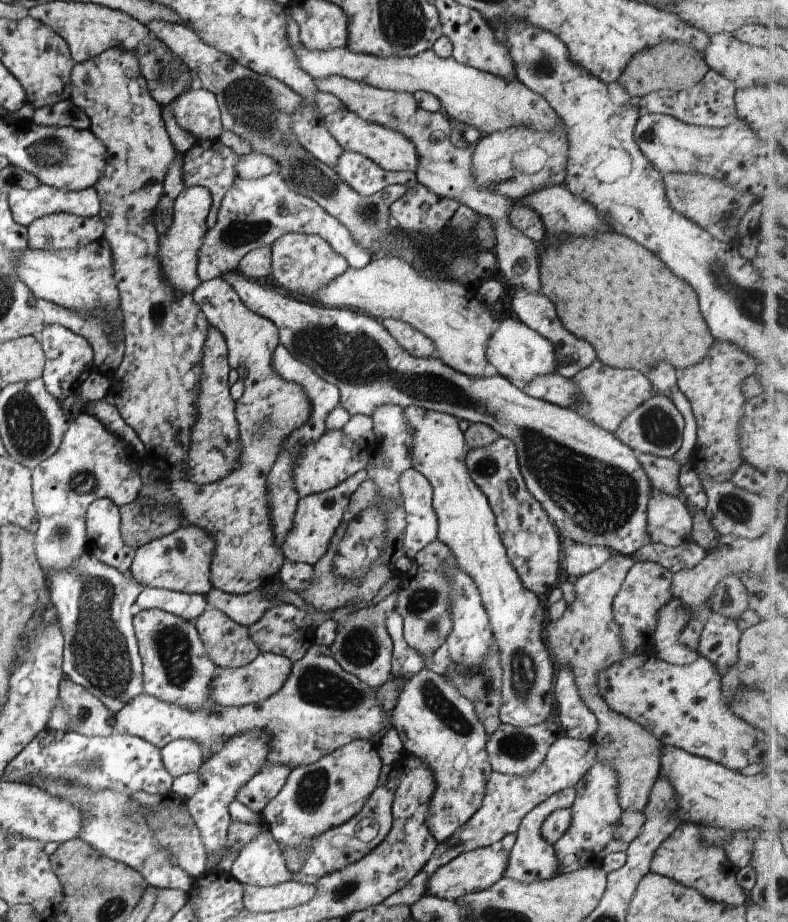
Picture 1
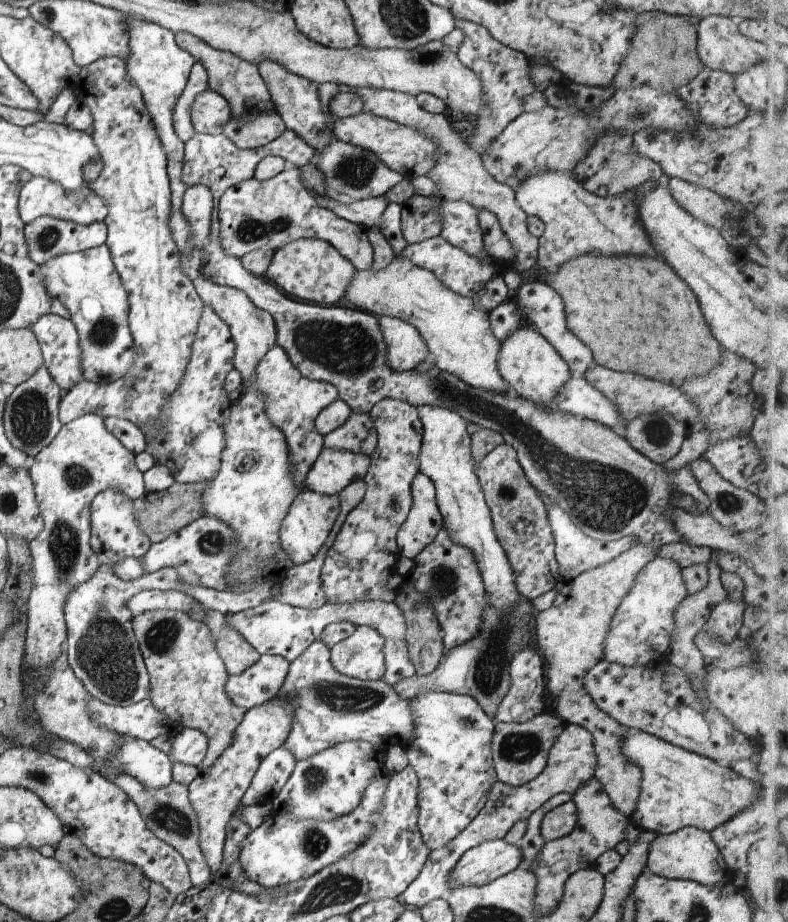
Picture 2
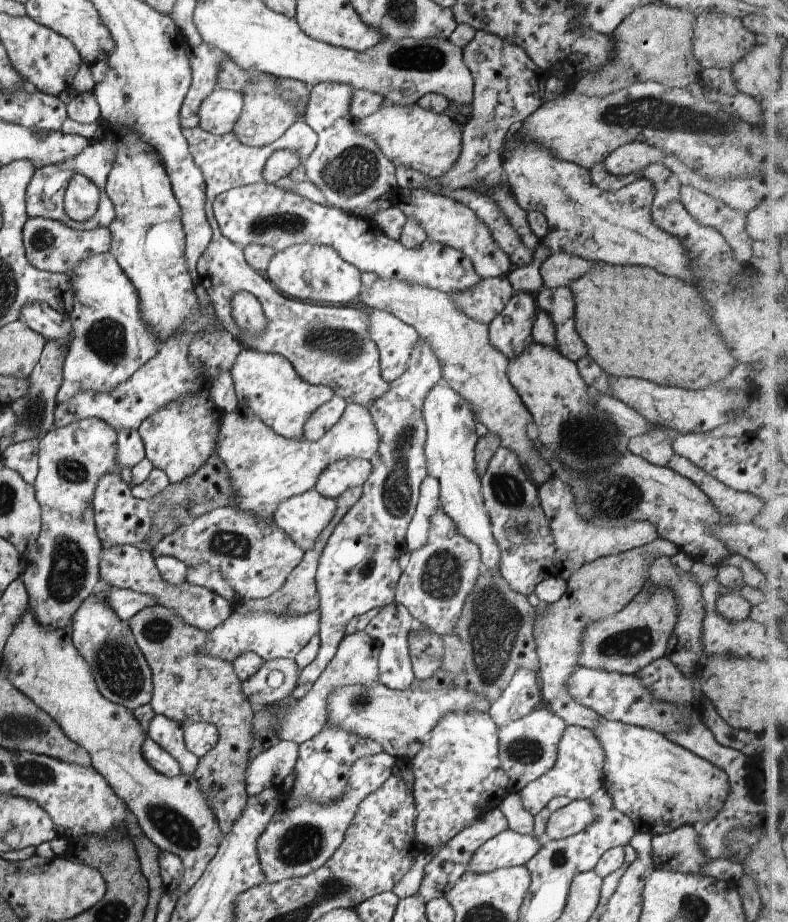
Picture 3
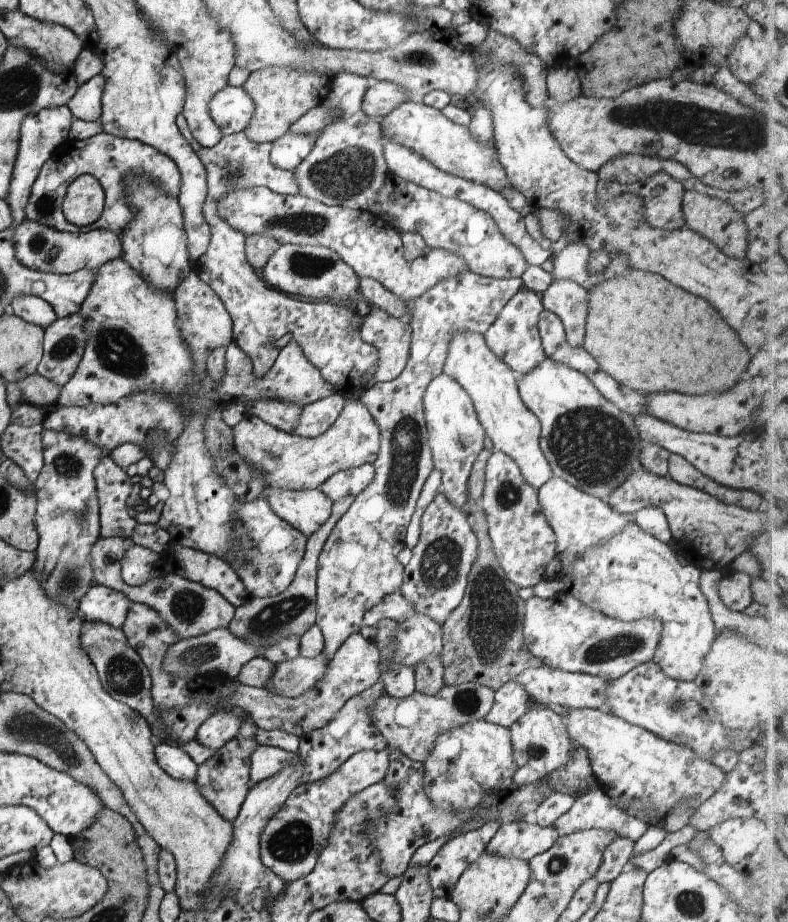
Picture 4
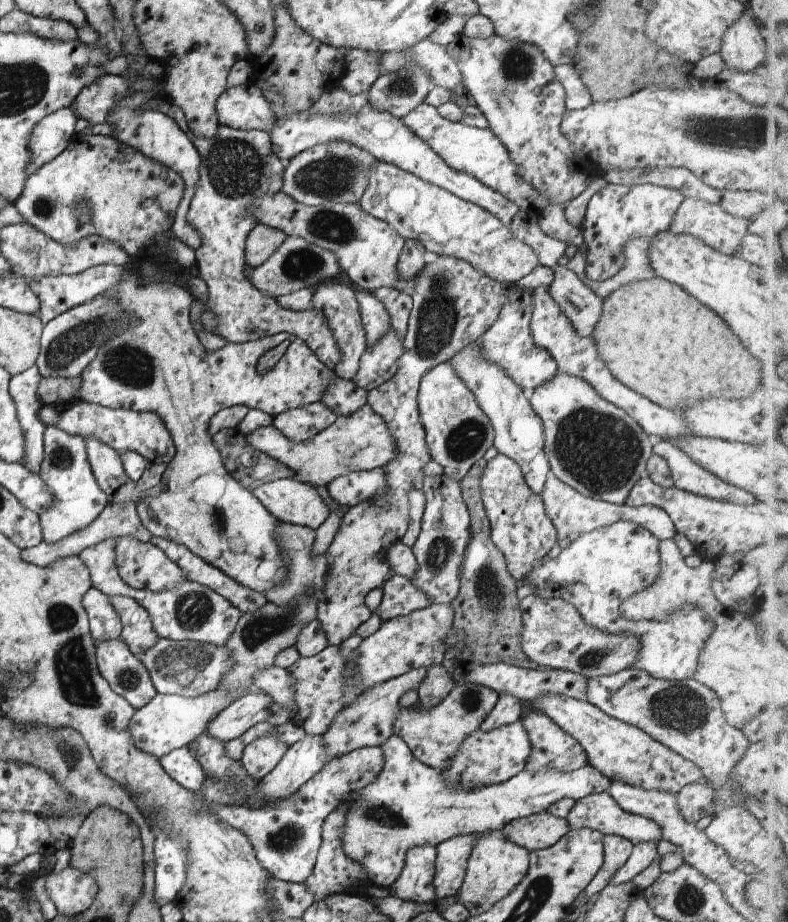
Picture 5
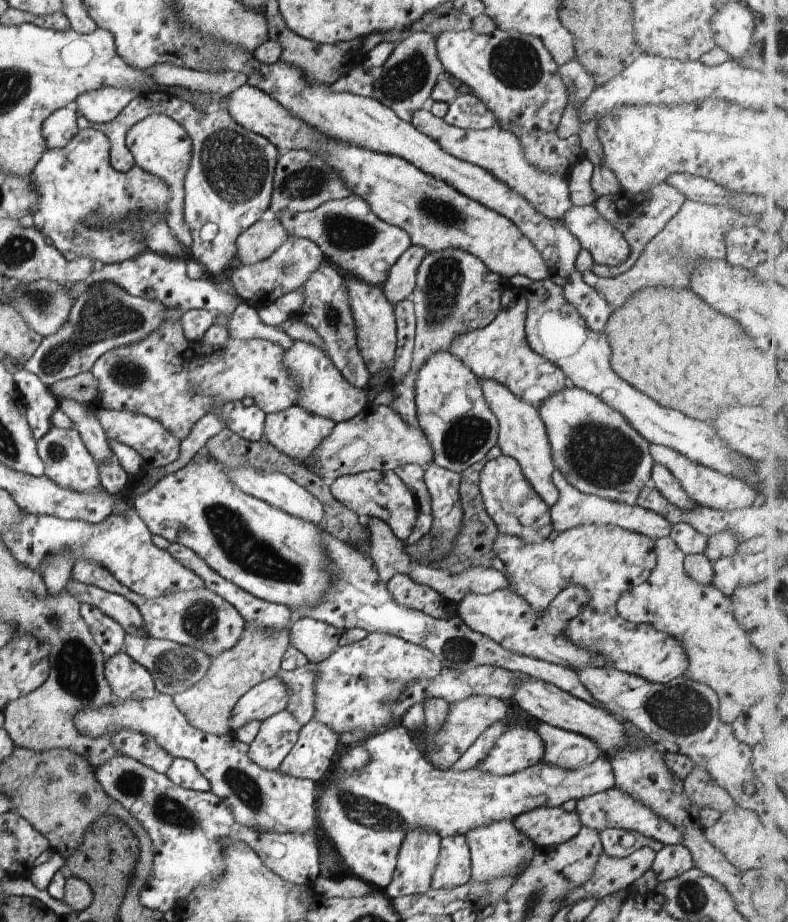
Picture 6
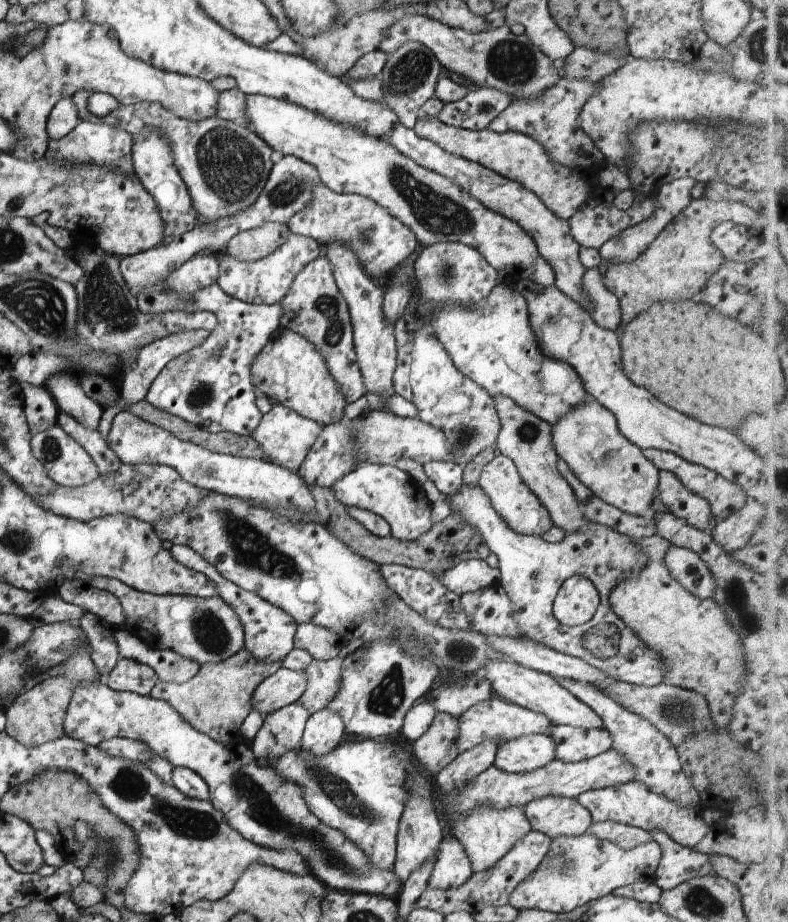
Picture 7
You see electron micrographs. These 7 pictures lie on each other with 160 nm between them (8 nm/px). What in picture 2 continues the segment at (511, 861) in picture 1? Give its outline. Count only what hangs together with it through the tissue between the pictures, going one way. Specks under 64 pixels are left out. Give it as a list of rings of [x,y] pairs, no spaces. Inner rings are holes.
[[[559,793],[548,798],[543,804],[539,805],[539,808],[535,809],[535,812],[531,813],[531,816],[527,817],[526,827],[523,836],[517,840],[514,844],[520,851],[520,858],[529,864],[527,870],[531,870],[531,864],[533,864],[534,858],[537,856],[540,848],[545,844],[543,837],[540,835],[540,822],[543,815],[552,808],[562,805],[570,800],[569,793]]]

